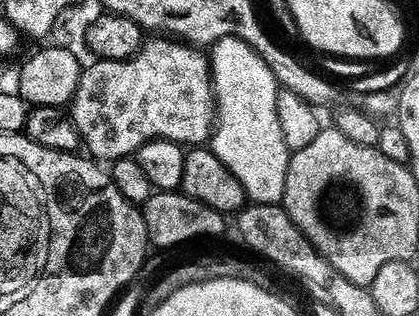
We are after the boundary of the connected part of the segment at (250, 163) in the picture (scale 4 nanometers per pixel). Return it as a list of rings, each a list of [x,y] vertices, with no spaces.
[[[224,38],[219,40],[211,50],[211,65],[213,67],[213,93],[217,96],[217,124],[211,139],[215,153],[239,176],[246,195],[254,203],[272,206],[280,203],[285,196],[285,181],[289,171],[291,151],[281,138],[280,126],[277,123],[277,96],[279,87],[277,78],[267,68],[264,60],[241,41],[240,38]]]

